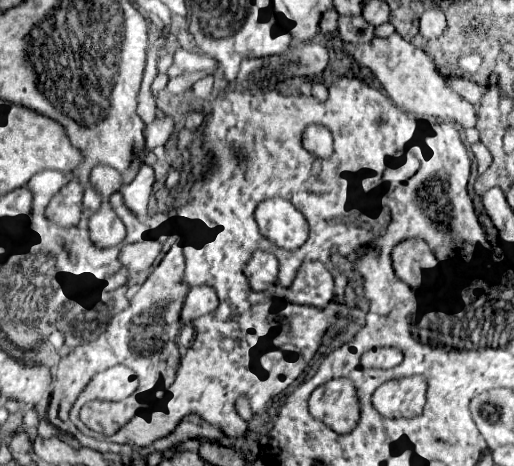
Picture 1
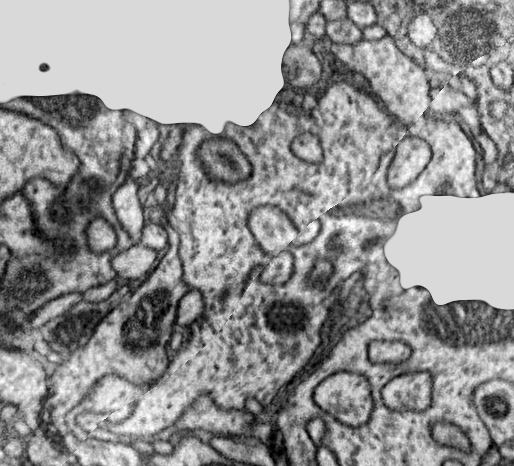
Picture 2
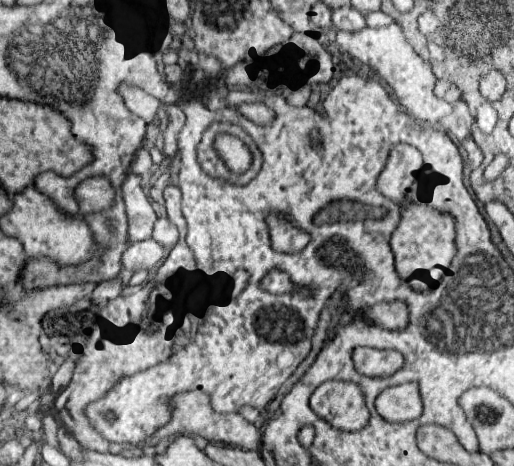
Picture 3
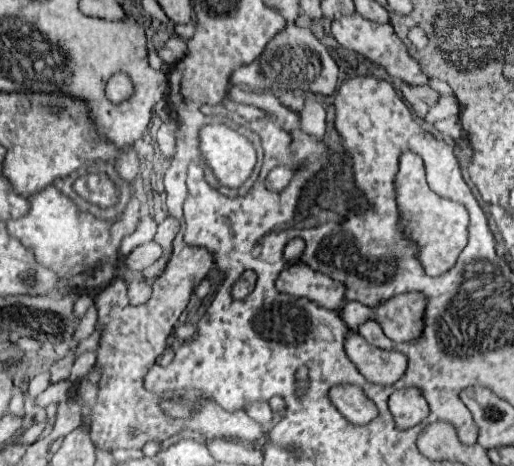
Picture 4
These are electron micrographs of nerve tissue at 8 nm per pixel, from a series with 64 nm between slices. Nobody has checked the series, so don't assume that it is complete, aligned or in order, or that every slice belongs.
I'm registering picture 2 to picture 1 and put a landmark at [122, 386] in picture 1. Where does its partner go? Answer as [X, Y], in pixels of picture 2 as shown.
[114, 393]

